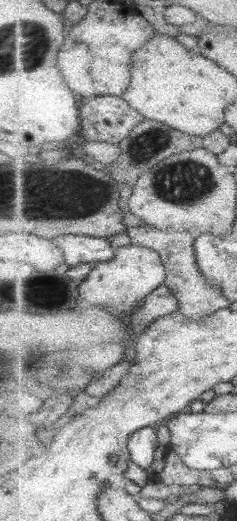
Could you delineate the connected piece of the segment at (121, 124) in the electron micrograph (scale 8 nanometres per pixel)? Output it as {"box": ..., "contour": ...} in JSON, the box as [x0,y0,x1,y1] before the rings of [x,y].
{"box":[80,96,145,145],"contour":[[[114,96],[94,97],[80,108],[86,142],[120,145],[145,120],[124,98]]]}

